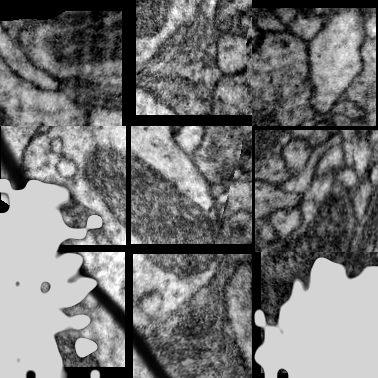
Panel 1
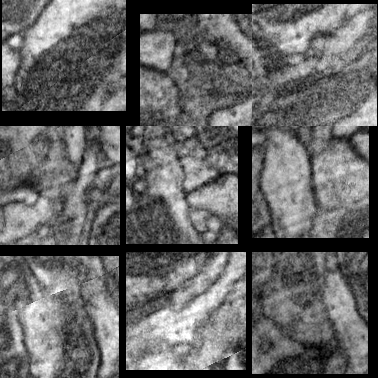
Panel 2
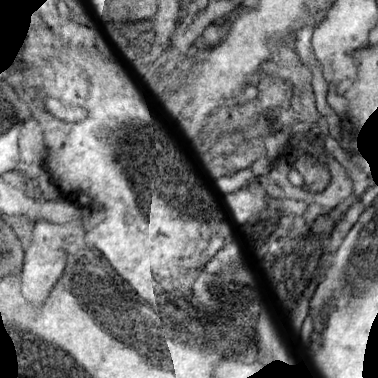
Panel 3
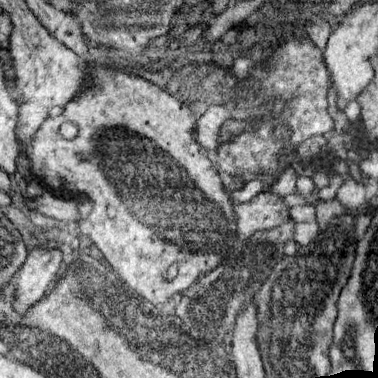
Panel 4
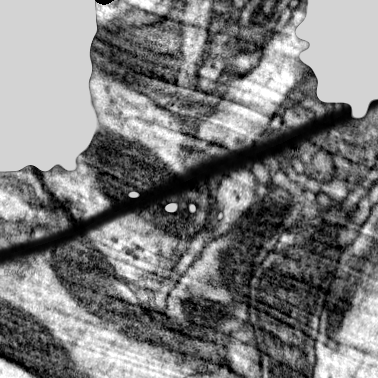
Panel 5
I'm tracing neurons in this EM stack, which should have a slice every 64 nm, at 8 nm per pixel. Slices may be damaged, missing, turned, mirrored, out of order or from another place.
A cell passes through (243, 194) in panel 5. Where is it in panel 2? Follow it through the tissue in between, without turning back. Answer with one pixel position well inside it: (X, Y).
(230, 198)

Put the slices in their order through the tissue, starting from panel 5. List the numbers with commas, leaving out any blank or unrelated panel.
5, 3, 4, 1, 2

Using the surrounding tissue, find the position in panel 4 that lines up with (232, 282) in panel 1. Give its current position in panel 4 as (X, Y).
(242, 298)

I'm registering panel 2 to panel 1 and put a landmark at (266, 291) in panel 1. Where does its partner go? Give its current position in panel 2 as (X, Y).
(83, 324)

